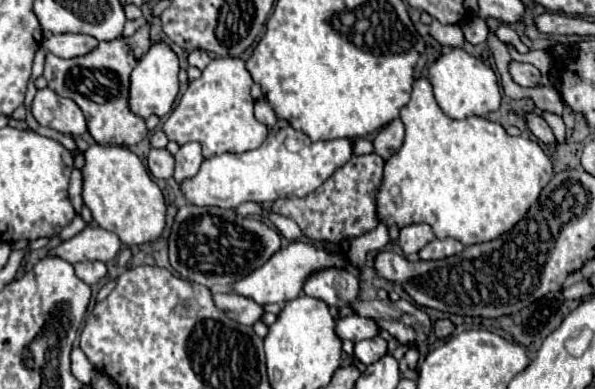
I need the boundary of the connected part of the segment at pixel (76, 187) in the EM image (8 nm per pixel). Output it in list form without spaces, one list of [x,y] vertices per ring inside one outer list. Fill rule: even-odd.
[[[74,167],[68,188],[69,200],[71,200],[71,204],[73,204],[73,208],[75,208],[75,212],[77,214],[81,214],[81,208],[83,208],[83,200],[81,200],[83,187],[83,179],[80,171]]]

